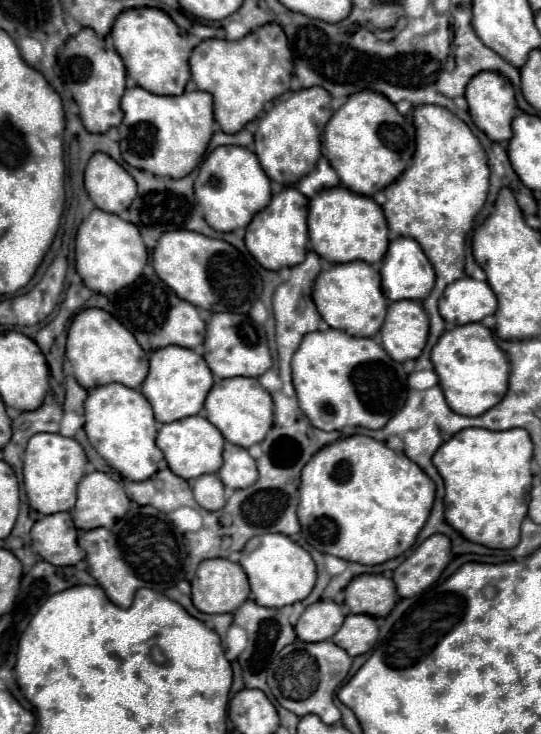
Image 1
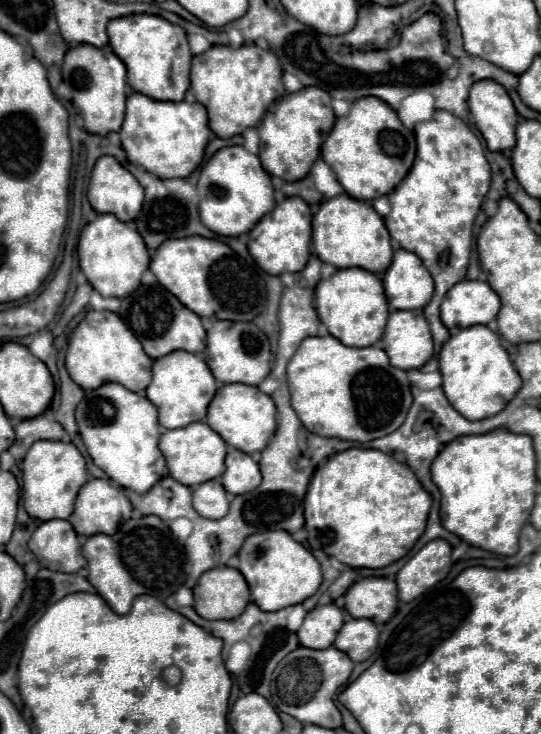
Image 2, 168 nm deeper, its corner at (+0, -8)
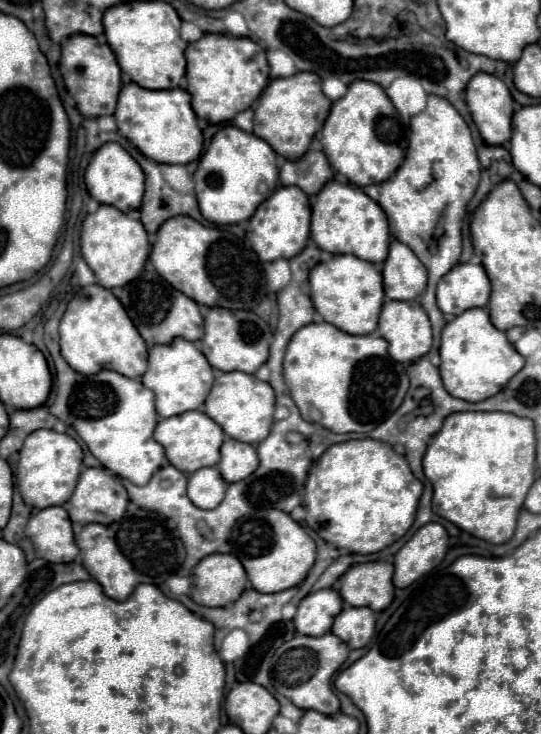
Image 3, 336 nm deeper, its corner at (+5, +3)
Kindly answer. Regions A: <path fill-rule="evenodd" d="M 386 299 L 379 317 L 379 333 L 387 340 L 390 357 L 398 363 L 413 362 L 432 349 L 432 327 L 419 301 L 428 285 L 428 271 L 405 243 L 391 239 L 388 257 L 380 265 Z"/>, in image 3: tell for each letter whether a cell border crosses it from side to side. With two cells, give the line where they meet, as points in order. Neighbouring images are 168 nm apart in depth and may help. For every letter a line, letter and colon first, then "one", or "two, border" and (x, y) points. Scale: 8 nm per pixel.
A: two, border (386, 299), (402, 300), (418, 299)

